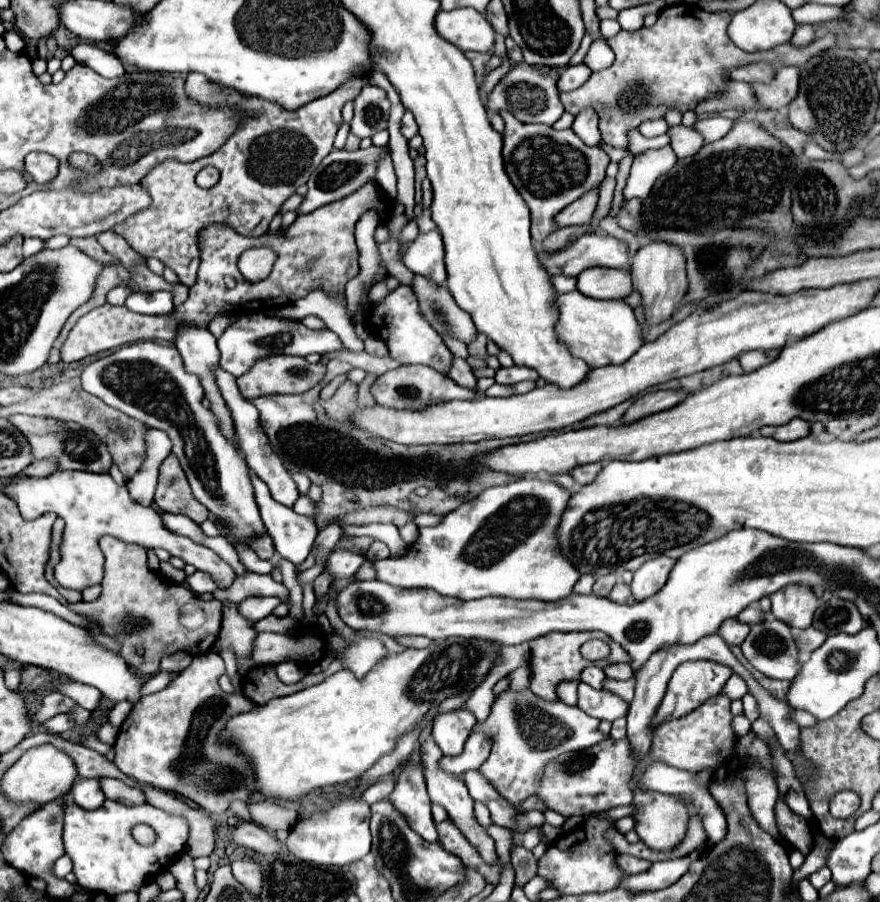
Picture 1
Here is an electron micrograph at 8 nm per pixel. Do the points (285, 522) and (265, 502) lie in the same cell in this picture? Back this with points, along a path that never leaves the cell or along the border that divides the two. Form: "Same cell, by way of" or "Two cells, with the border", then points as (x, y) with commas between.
Same cell, by way of (277, 513)

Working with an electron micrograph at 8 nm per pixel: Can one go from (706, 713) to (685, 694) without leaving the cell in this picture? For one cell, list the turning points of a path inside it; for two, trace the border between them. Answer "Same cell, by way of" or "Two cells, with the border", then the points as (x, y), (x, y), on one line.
Two cells, with the border (653, 728), (656, 728), (664, 721), (678, 719), (682, 715), (695, 711), (696, 707), (699, 707), (702, 703), (705, 703), (708, 699), (724, 690)

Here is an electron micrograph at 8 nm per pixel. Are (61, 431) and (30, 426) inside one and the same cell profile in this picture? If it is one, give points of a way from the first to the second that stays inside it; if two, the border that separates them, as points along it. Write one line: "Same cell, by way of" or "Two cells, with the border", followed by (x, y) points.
Same cell, by way of (46, 429)

